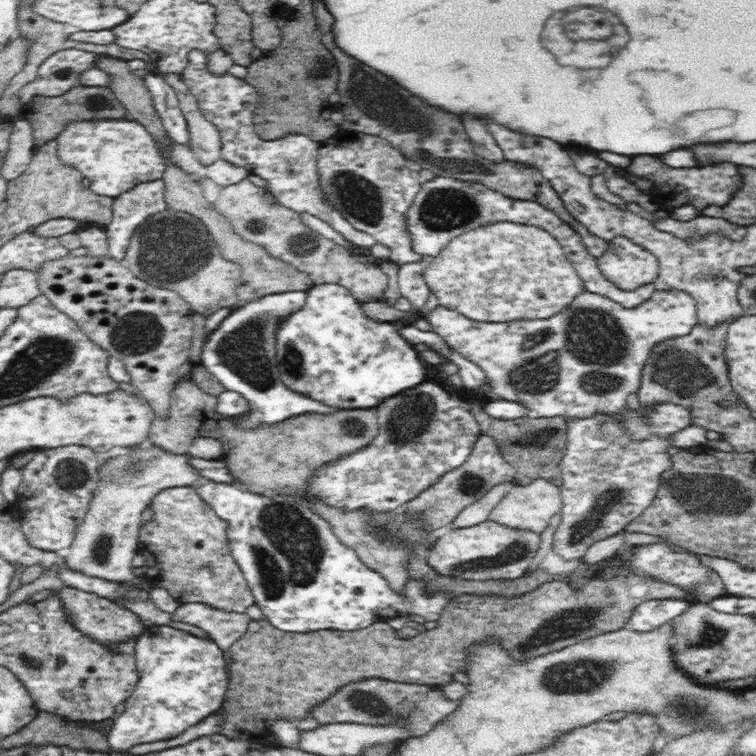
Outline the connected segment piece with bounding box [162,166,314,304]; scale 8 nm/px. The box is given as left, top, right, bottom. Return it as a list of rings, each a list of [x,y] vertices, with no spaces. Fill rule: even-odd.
[[[166,166],[162,178],[166,182],[164,198],[166,198],[168,206],[174,212],[186,212],[186,214],[192,214],[192,216],[204,220],[204,224],[208,226],[208,232],[218,242],[222,254],[228,260],[232,260],[232,262],[236,262],[236,264],[242,266],[240,284],[236,286],[236,296],[240,300],[246,300],[246,304],[248,304],[252,300],[258,300],[258,296],[286,294],[286,292],[306,292],[306,290],[310,290],[314,286],[314,282],[310,280],[310,274],[308,272],[302,272],[302,270],[298,270],[298,266],[292,266],[292,264],[288,264],[284,260],[278,260],[272,254],[268,254],[262,246],[240,238],[234,232],[234,228],[230,226],[230,222],[224,216],[220,216],[216,210],[212,210],[212,206],[206,202],[206,198],[202,196],[200,182],[194,180],[190,174],[186,174],[182,168],[178,168],[178,166]]]

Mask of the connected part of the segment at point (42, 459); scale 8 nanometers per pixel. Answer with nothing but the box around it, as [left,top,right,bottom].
[14,446,100,552]

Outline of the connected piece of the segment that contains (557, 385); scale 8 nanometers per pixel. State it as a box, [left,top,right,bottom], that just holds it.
[428,290,698,420]

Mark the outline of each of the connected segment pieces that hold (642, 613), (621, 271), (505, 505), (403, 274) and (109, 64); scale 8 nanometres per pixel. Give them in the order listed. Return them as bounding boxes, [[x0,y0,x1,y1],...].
[[626,598,692,632],[598,236,660,292],[490,478,562,536],[398,258,430,310],[96,56,166,144]]

